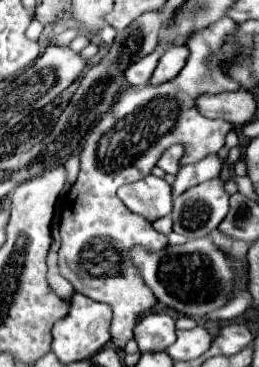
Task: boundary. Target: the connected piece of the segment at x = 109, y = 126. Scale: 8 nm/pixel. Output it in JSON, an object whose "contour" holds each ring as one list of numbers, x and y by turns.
{"contour":[[224,17,220,21,216,21,216,25,202,29,202,33,194,33,188,39,188,49,190,49,190,57,184,65,184,69,178,73,176,79,166,81,162,85,144,85,142,89,134,89,134,87,126,87,120,91,120,97,116,99,116,103,112,105,112,109,108,109,108,113,104,113,104,117,100,117,94,127,88,131,86,137,86,145,80,153,80,173,76,183,72,185,72,189,68,191,66,199,64,199,64,207,62,209,62,219,60,219,60,237,62,237,62,245,58,251,58,263,60,263,60,273,64,279,68,279,72,283,72,287,80,293,84,293,86,297,94,299,94,301,102,301,108,303,114,311,114,319,112,319,112,339,116,343,116,347,124,349,126,341,132,339,132,329,138,321,138,317,144,311,150,311,156,305,156,297,154,293,144,285,144,279,140,277,138,267,134,265,130,251,140,245,150,253,162,251,168,245,166,235,154,231,152,223,146,221,144,217,132,213,118,197,116,191,118,187,126,185,126,183,134,183,138,179,144,179,146,175,150,175,152,167,156,167,158,159,162,157,162,153,170,147,170,145,182,145,186,149,182,161,186,163,196,163,200,161,204,155,208,153,218,153,220,147,224,145,224,137,226,133,232,129,232,125,228,121,212,121,206,119,198,113,196,109,196,97,202,93,220,93,220,91,236,91,240,89,238,81,234,81,226,71,224,65,220,63,220,59,216,59,216,55,220,53,222,45,226,43,226,39,236,33,236,23,230,17]]}

